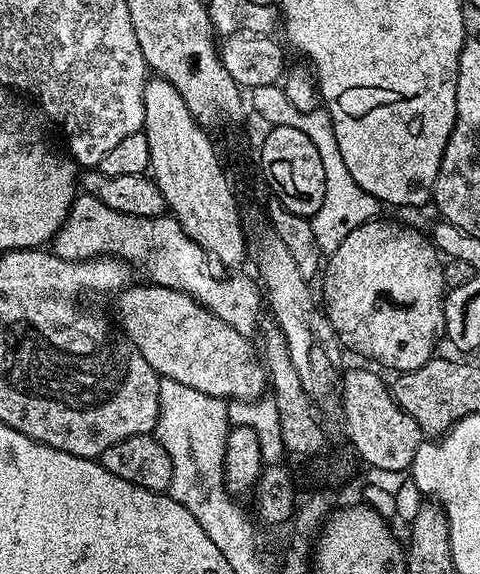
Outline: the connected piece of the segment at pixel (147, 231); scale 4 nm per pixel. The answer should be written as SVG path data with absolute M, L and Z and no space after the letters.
M81 194L70 206L61 228L52 236L51 251L54 256L64 260L93 260L96 256L115 256L136 271L138 268L146 272L149 275L146 277L152 283L185 292L208 312L223 318L223 322L239 330L239 334L252 337L258 331L257 315L261 312L261 304L263 308L262 289L256 283L253 285L251 281L240 280L237 276L230 280L212 276L205 265L205 249L200 248L185 233L181 223L172 214L132 216L111 210L111 206L105 206L99 202L99 198Z

